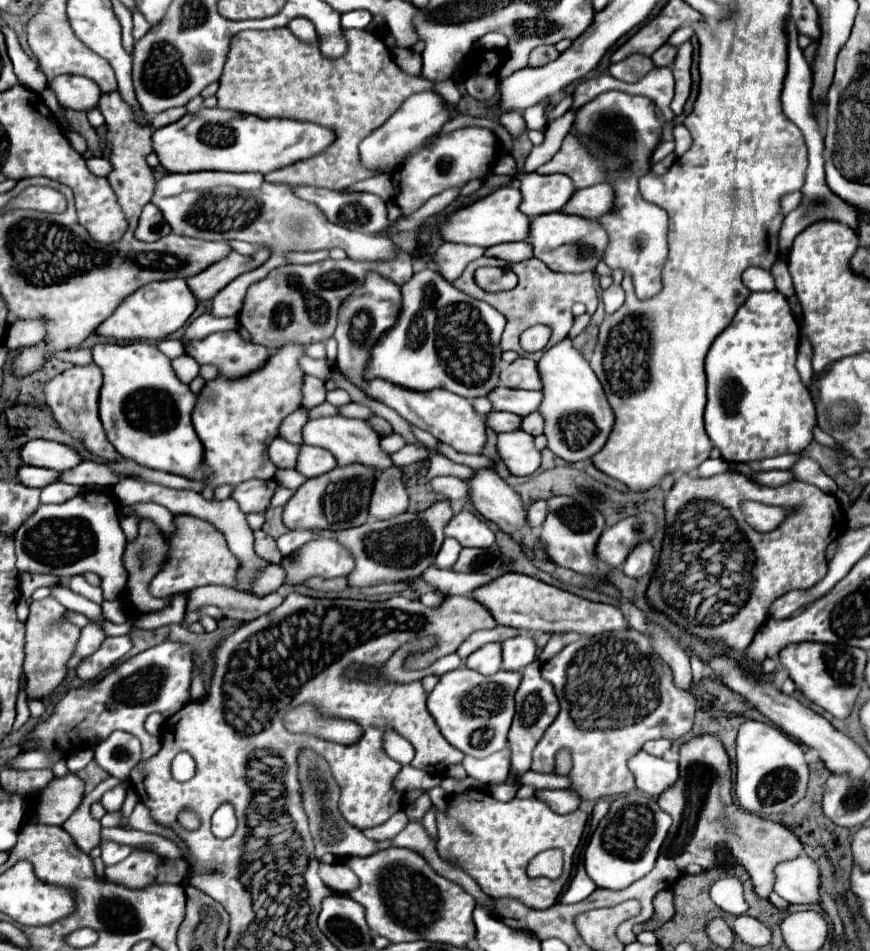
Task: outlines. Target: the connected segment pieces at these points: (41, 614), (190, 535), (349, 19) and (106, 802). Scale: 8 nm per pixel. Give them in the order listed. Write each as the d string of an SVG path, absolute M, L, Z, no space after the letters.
M43 598L37 602L31 602L31 612L25 622L25 694L27 698L41 700L45 698L53 688L59 686L59 682L67 674L67 662L75 652L75 644L79 640L79 628L71 624L61 624L61 618L65 614L65 606L61 606L55 598Z
M181 514L175 516L175 522L177 522L177 532L173 536L167 536L171 544L171 560L165 562L152 580L149 592L157 598L165 598L207 584L233 588L237 582L237 572L241 568L241 562L231 554L225 536L219 530L215 530L215 526L211 526L209 522L195 516Z
M353 10L353 12L347 12L347 14L341 14L341 28L343 30L365 28L371 20L373 20L373 16L367 10Z
M117 786L117 788L109 790L109 792L105 792L105 794L103 794L103 798L101 798L103 808L105 808L109 814L119 812L119 810L121 810L121 806L123 806L125 794L127 794L127 790L125 790L123 786Z

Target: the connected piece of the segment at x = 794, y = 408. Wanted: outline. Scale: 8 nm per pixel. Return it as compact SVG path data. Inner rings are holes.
M773 290L770 292L752 292L746 302L740 306L733 318L733 322L725 328L723 334L719 334L719 338L713 342L707 360L705 360L705 372L707 372L707 408L705 408L705 430L711 438L711 442L721 450L721 456L725 462L753 462L753 460L763 460L763 458L773 458L779 454L789 454L789 452L803 452L809 442L813 440L813 426L815 426L815 404L813 398L809 394L809 390L803 386L799 372L795 368L795 358L797 358L797 344L799 344L799 322L797 316L793 316L787 298Z

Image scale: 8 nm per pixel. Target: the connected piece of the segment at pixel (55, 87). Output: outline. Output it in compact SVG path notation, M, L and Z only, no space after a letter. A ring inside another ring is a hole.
M59 76L53 80L51 90L57 94L61 106L83 112L97 108L97 102L101 98L99 86L83 76Z

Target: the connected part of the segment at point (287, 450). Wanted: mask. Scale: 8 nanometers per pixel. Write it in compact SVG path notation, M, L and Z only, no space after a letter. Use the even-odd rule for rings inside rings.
M277 436L269 446L269 458L275 462L277 468L295 468L297 456L299 456L299 446L291 444L281 436Z

